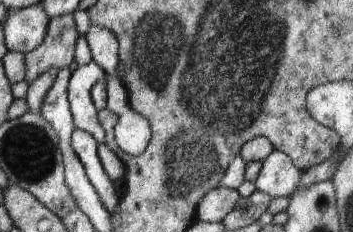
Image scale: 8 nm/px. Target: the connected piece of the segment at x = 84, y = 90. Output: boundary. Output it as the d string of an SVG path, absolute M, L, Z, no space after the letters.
M94 61L86 65L78 65L78 68L71 72L69 84L67 87L67 98L71 115L73 117L73 125L75 128L87 131L98 143L105 141L105 133L97 118L97 107L92 103L91 91L96 83L104 81L107 83L108 76L104 70Z

